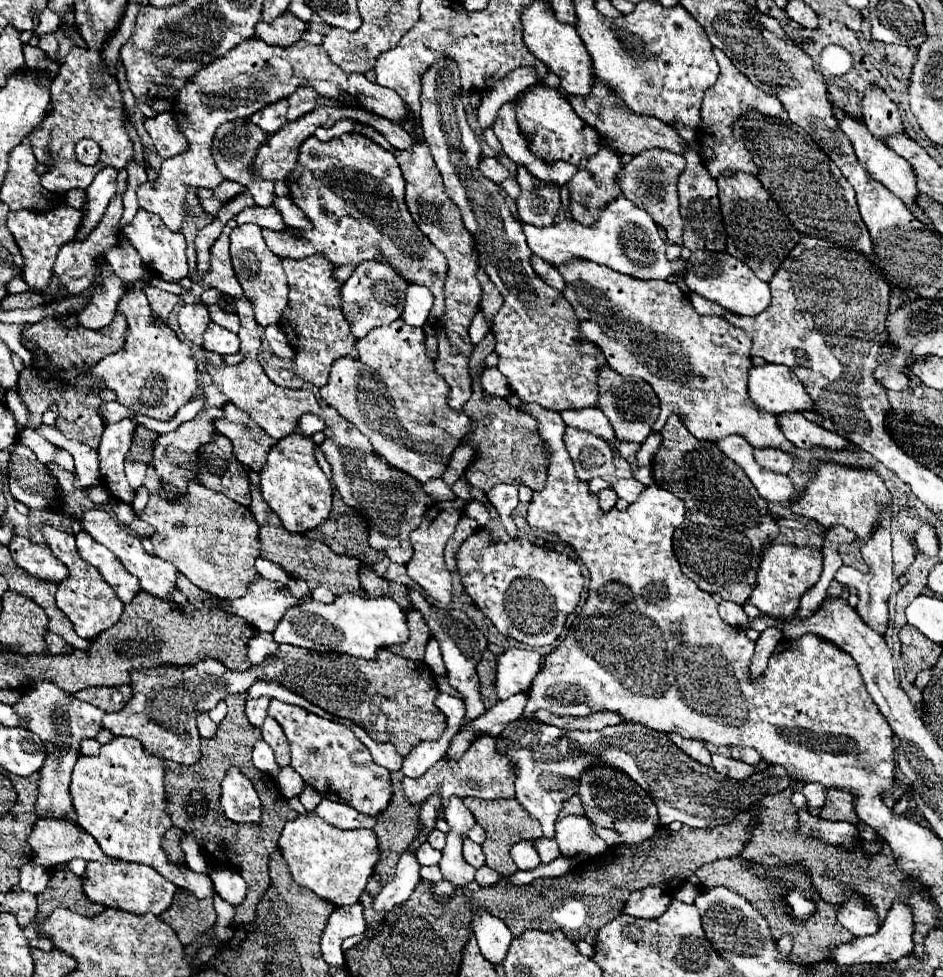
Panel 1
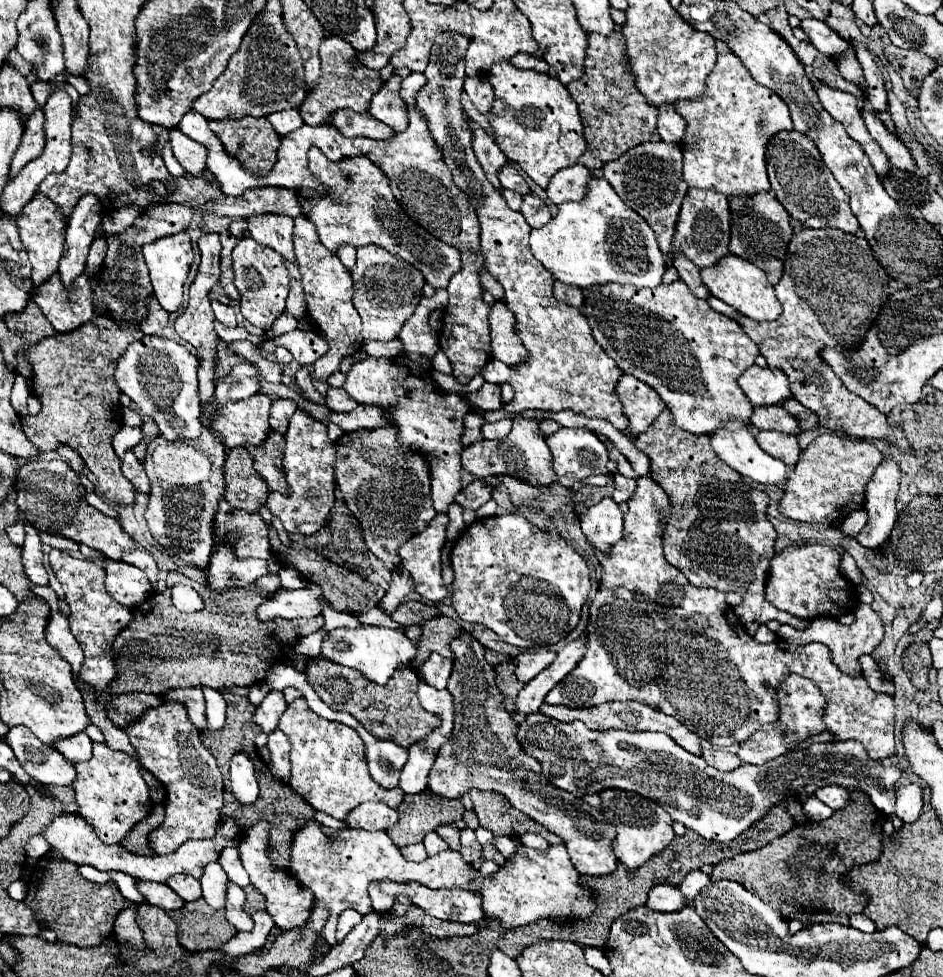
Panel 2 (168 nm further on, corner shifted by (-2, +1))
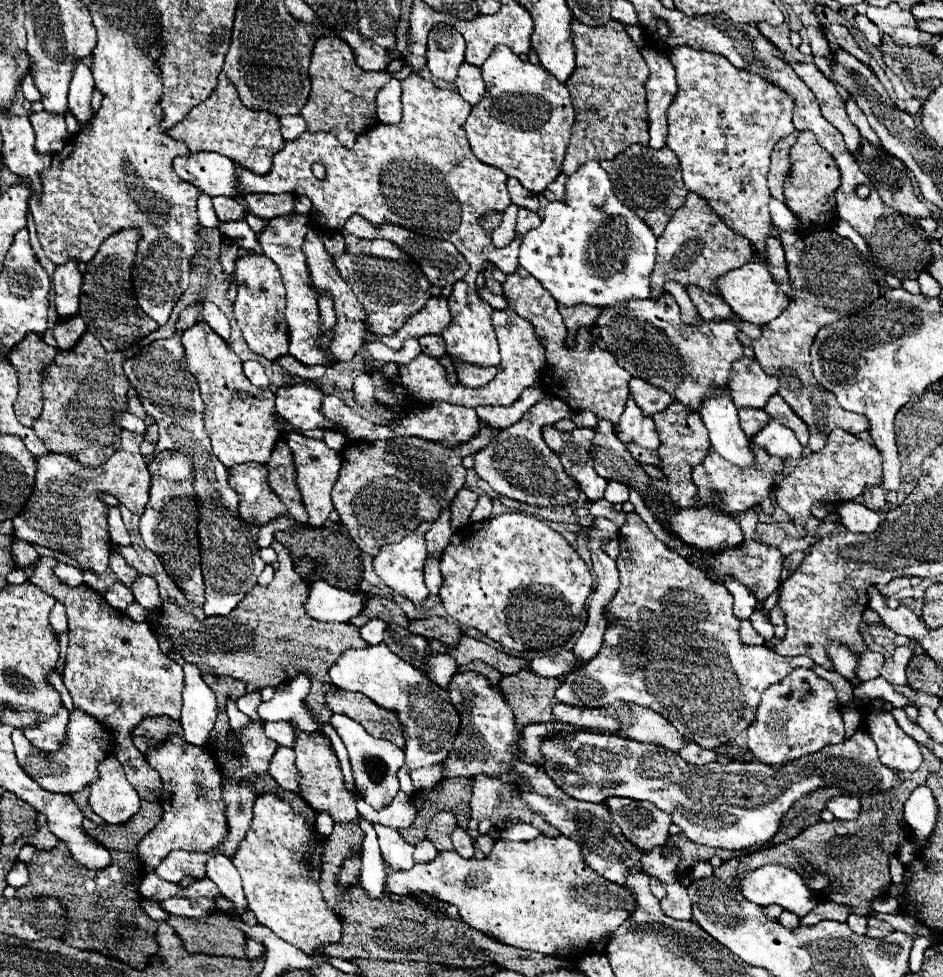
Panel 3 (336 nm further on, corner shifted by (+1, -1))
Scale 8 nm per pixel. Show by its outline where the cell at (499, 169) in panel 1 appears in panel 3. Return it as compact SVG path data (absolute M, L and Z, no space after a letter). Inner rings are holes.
M515 178L507 180L507 190L509 190L511 200L513 200L513 204L517 208L527 208L527 210L533 210L533 212L539 210L539 198L537 198L537 194L525 190L521 184L517 184Z

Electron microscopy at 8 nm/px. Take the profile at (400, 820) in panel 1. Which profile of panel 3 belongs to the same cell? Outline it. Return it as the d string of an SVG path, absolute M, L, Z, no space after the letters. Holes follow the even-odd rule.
M467 778L441 780L433 792L417 792L413 796L413 802L417 806L417 818L409 828L399 830L399 834L409 844L415 846L425 838L425 828L429 820L441 810L453 812L457 816L457 826L467 830L467 822L471 818L471 808L469 808L471 794L473 794L473 788L469 786Z

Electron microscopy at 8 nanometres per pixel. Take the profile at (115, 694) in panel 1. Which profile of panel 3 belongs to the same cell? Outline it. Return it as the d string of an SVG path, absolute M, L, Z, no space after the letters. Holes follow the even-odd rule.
M157 716L157 718L145 718L143 722L139 722L139 726L131 732L131 738L137 750L145 756L145 752L151 746L161 744L171 734L181 736L181 724L167 716Z

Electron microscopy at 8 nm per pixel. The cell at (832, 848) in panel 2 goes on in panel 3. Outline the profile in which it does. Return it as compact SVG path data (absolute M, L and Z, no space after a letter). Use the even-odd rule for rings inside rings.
M905 780L899 788L893 788L889 792L863 796L861 798L861 814L855 820L833 820L833 822L817 822L799 836L787 840L785 844L777 844L765 850L759 850L751 856L733 858L729 862L723 862L715 876L723 880L725 884L733 886L737 890L737 884L733 882L733 876L739 872L749 872L755 868L761 868L765 864L783 864L795 872L799 872L801 862L807 860L815 864L821 872L833 876L833 892L829 892L829 900L853 906L855 914L867 916L871 912L869 902L875 896L887 894L887 888L891 884L889 876L889 856L897 854L899 848L905 844L909 832L909 826L903 818L903 806L909 794L919 784L913 780Z

